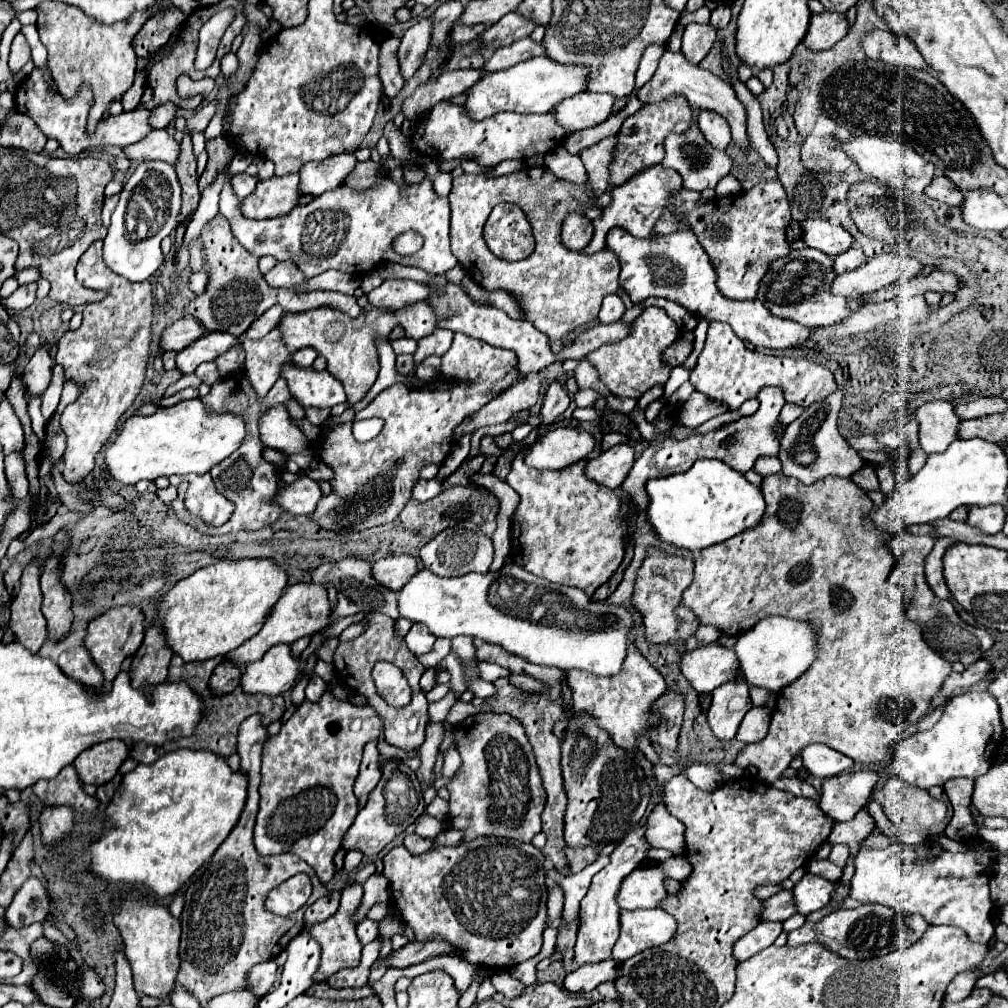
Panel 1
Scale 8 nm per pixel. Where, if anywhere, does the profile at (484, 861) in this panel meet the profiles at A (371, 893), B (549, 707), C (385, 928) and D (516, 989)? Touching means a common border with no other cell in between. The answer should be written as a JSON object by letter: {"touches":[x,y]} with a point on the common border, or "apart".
{"A":{"touches":[389,885]},"B":{"touches":[544,855]},"C":{"touches":[412,928]},"D":{"touches":[501,971]}}

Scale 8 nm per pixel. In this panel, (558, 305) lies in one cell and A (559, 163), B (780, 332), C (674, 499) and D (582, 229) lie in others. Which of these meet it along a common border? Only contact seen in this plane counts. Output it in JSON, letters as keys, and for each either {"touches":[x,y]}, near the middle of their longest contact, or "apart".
{"A":{"touches":[570,180]},"B":{"touches":[619,262]},"C":"apart","D":{"touches":[560,232]}}

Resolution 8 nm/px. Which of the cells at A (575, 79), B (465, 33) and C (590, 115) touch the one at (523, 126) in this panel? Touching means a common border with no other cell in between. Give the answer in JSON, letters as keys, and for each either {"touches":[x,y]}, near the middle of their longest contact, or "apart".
{"A":{"touches":[503,111]},"B":"apart","C":{"touches":[559,122]}}

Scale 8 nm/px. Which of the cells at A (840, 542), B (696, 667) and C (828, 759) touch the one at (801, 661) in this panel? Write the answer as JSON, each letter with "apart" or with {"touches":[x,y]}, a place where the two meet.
{"A":{"touches":[797,619]},"B":{"touches":[739,663]},"C":"apart"}

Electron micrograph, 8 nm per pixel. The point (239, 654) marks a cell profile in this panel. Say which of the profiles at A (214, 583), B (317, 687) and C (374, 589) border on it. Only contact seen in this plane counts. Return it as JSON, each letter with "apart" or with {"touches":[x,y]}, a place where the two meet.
{"A":{"touches":[262,625]},"B":"apart","C":{"touches":[321,584]}}

